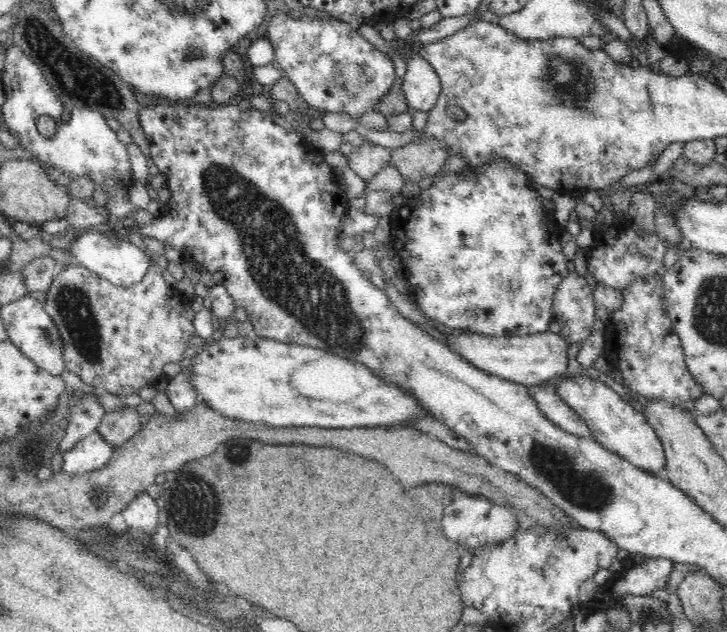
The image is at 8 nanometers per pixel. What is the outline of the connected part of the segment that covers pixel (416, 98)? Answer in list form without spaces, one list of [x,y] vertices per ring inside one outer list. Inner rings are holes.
[[[414,49],[406,63],[402,92],[413,110],[428,113],[434,108],[441,93],[439,76],[430,63],[424,61]]]

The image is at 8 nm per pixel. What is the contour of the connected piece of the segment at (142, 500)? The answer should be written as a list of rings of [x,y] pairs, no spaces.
[[[146,492],[128,503],[128,506],[122,510],[119,517],[123,519],[124,524],[133,530],[134,533],[142,532],[152,537],[158,528],[158,511],[160,508],[156,505],[155,499]]]

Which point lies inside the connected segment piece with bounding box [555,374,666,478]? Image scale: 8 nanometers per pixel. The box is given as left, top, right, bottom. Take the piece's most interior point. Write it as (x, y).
(616, 425)

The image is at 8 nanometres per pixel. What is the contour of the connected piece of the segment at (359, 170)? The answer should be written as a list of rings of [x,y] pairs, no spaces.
[[[365,142],[351,150],[348,156],[348,167],[368,181],[387,165],[391,154],[392,149]]]

